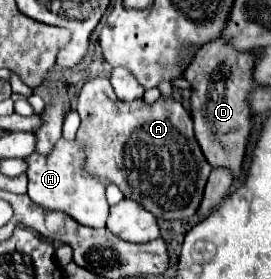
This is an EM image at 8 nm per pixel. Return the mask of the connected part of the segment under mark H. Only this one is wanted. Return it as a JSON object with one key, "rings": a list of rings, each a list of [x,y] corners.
{"rings":[[[60,139],[54,151],[48,157],[32,153],[28,163],[28,181],[30,181],[30,199],[36,201],[40,207],[50,211],[62,211],[70,215],[76,223],[86,227],[104,227],[108,219],[108,201],[104,195],[104,183],[96,177],[82,177],[86,155],[76,141]]]}

